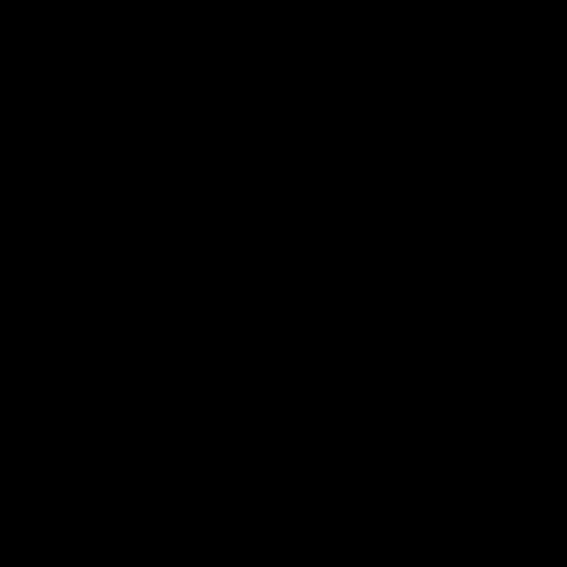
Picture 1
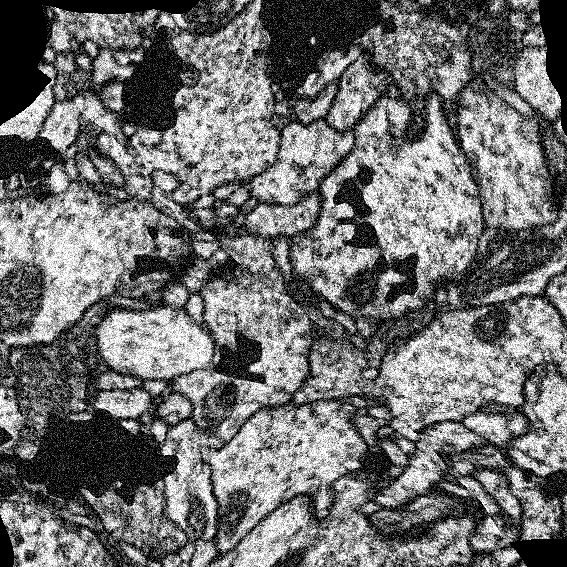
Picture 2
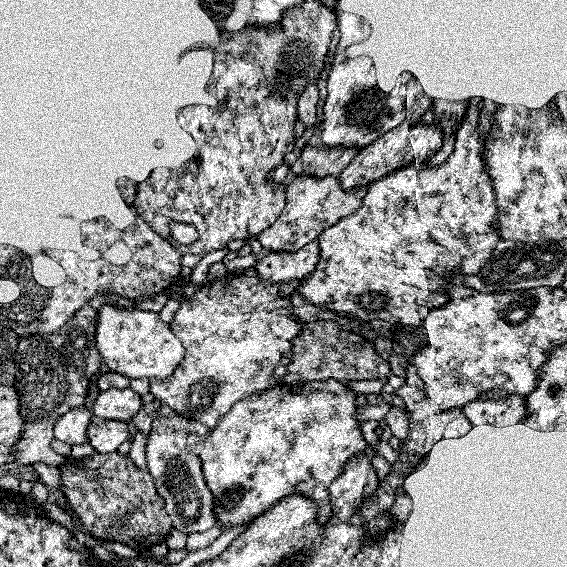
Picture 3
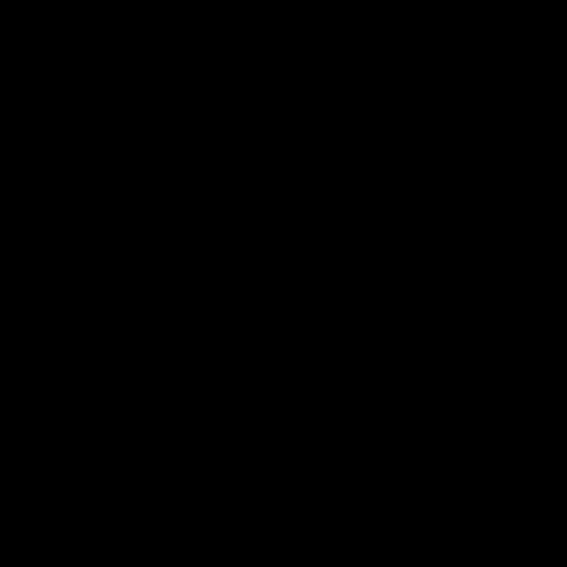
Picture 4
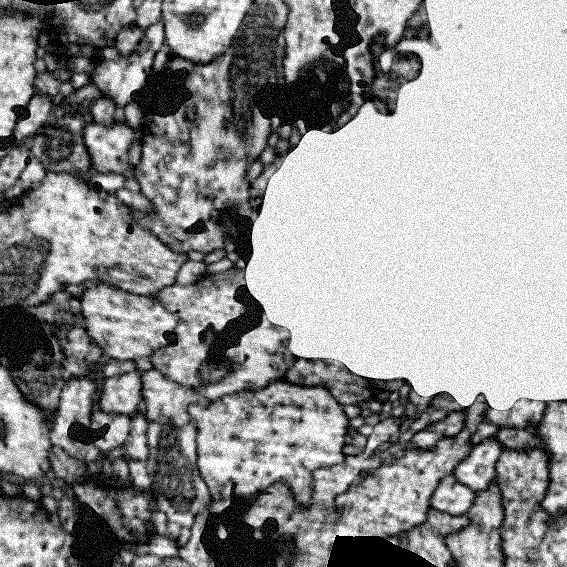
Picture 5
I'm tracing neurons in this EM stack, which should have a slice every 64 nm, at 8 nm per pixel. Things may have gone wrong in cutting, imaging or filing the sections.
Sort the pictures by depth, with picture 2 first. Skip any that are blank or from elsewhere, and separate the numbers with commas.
2, 3, 5

